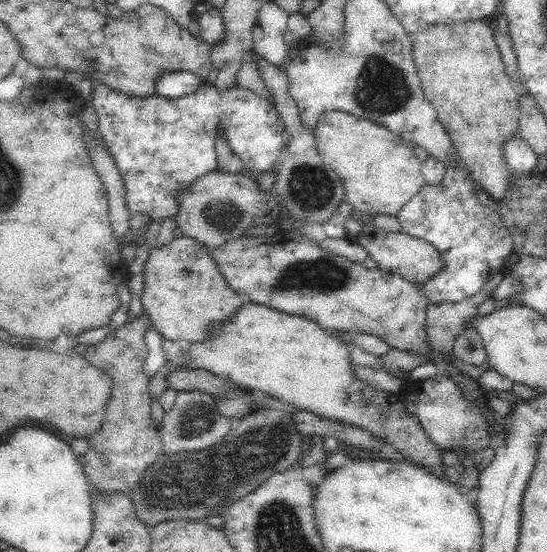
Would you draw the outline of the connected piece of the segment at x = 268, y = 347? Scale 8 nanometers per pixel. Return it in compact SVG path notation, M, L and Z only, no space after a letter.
M247 301L233 317L224 326L212 330L211 339L189 344L187 366L209 370L212 374L223 377L240 388L274 396L282 402L288 402L296 409L310 411L318 417L363 428L368 434L395 447L410 463L445 477L444 470L447 467L443 465L440 457L442 449L424 435L424 430L418 425L414 415L406 412L388 412L392 408L395 395L384 390L376 390L368 382L357 377L349 354L349 345L341 338L326 333L315 321L308 318Z

